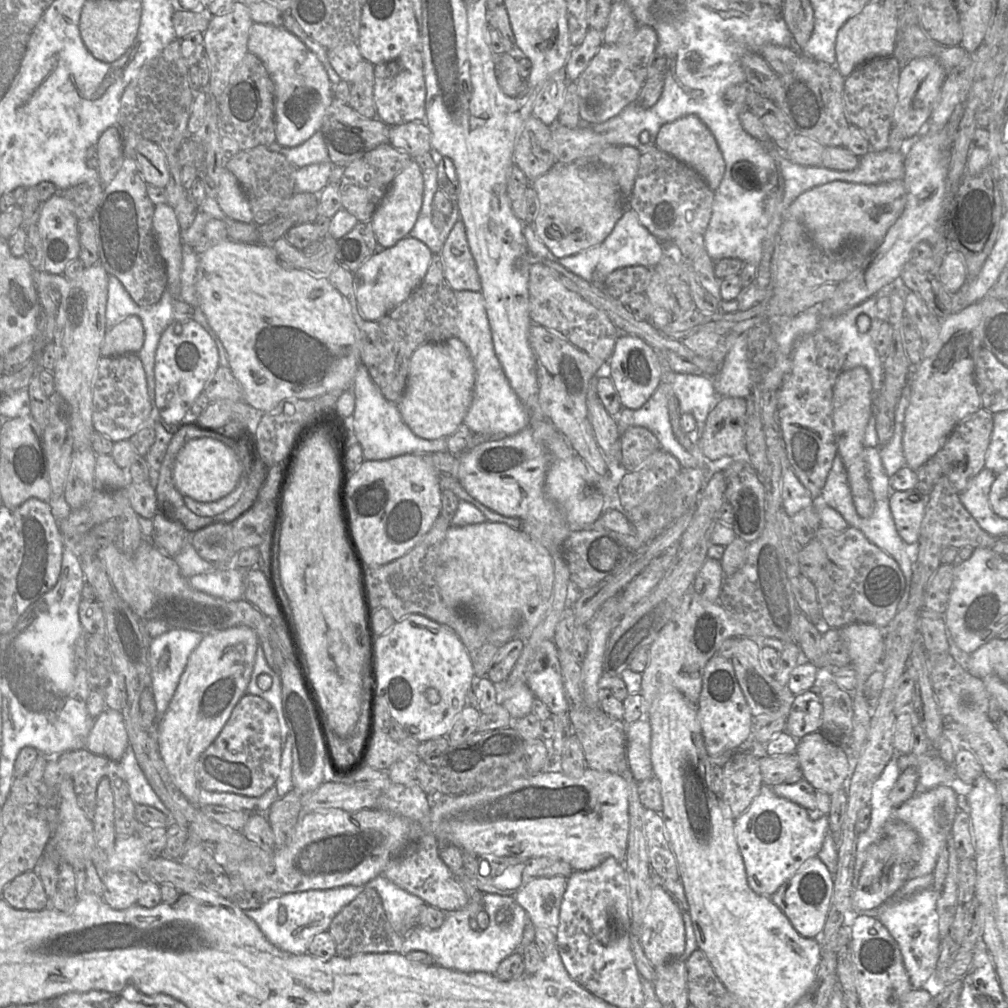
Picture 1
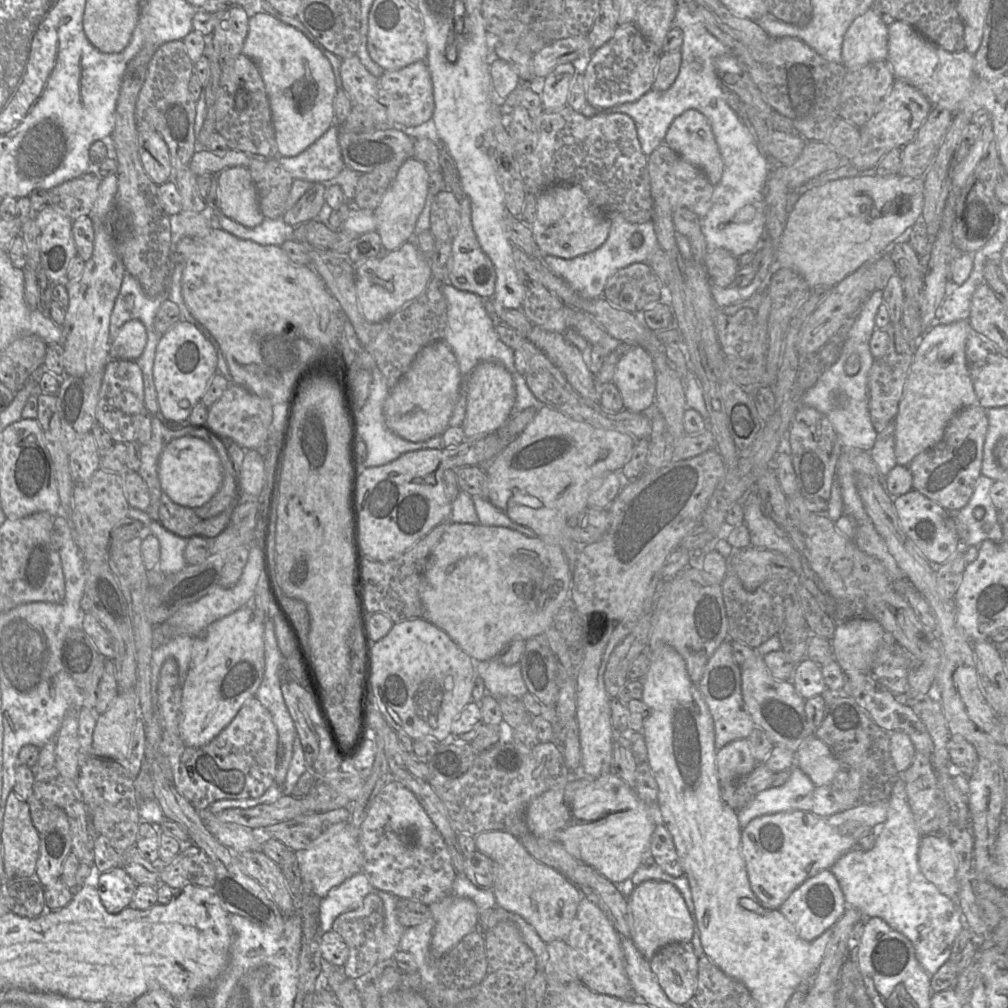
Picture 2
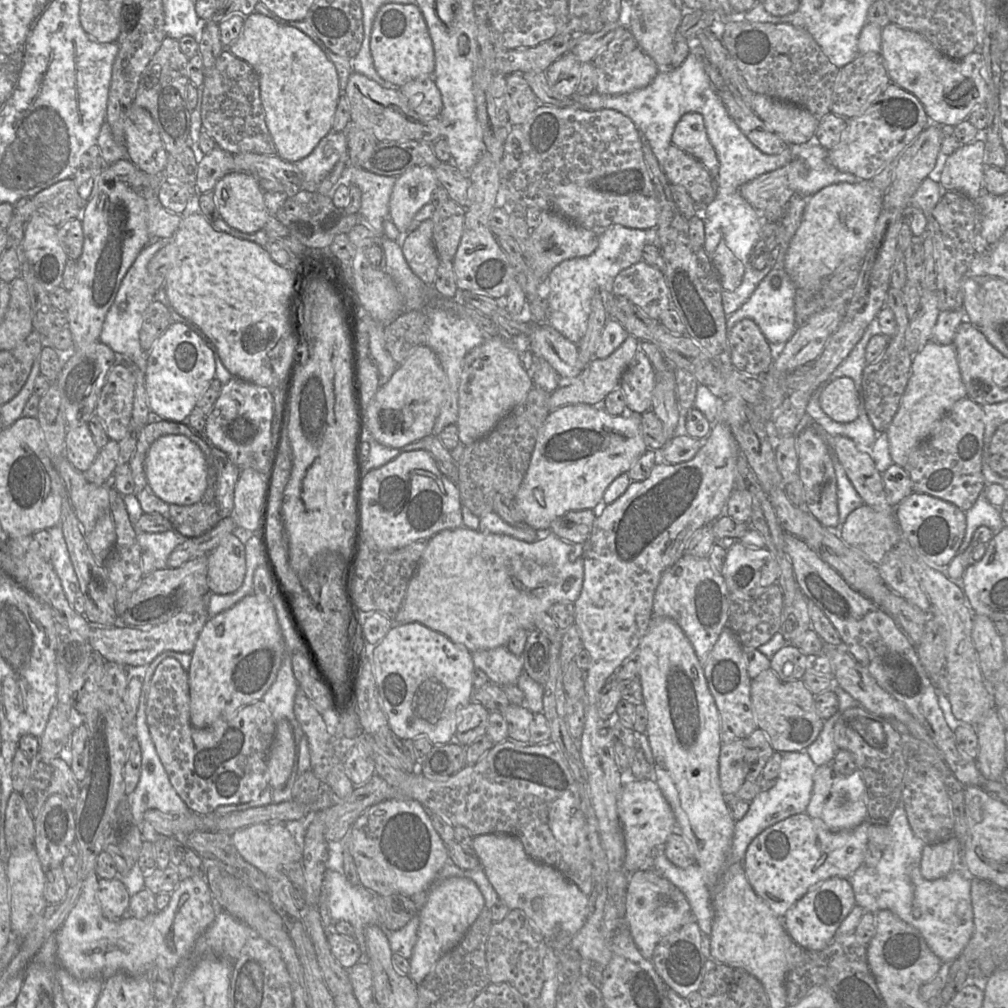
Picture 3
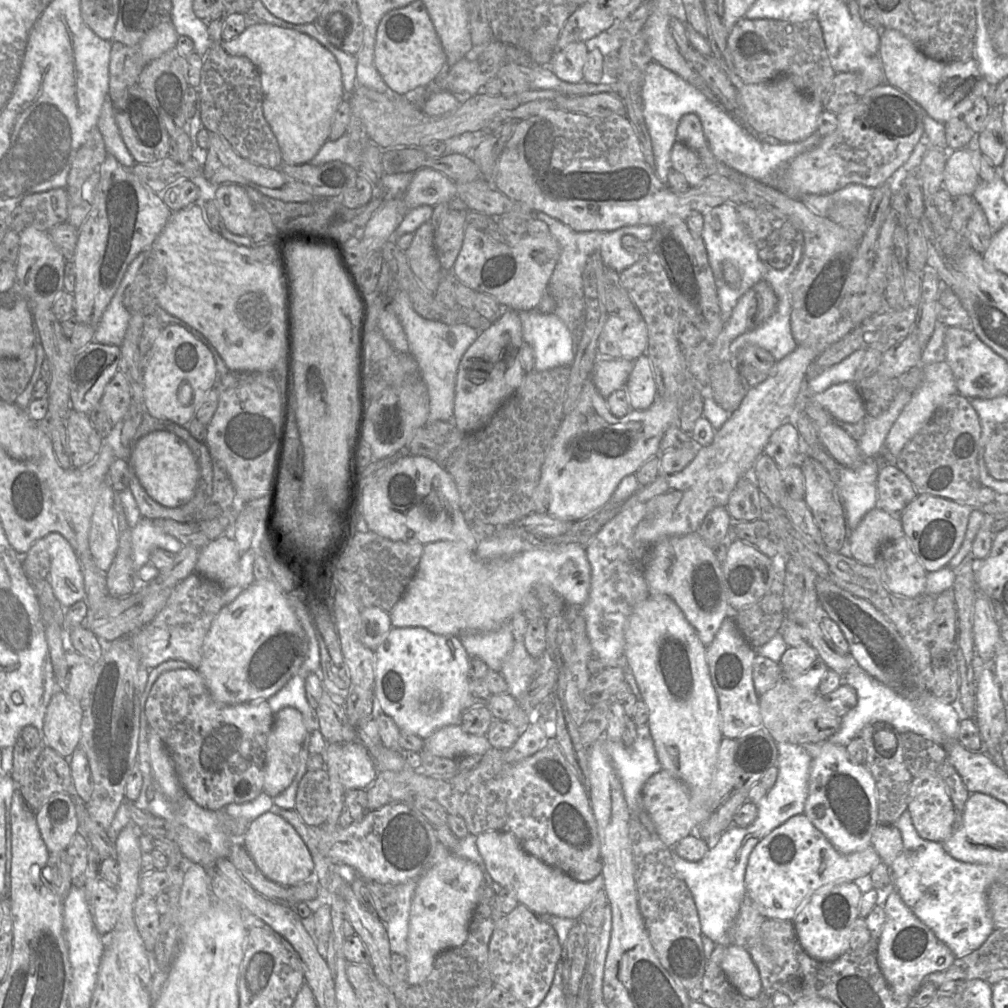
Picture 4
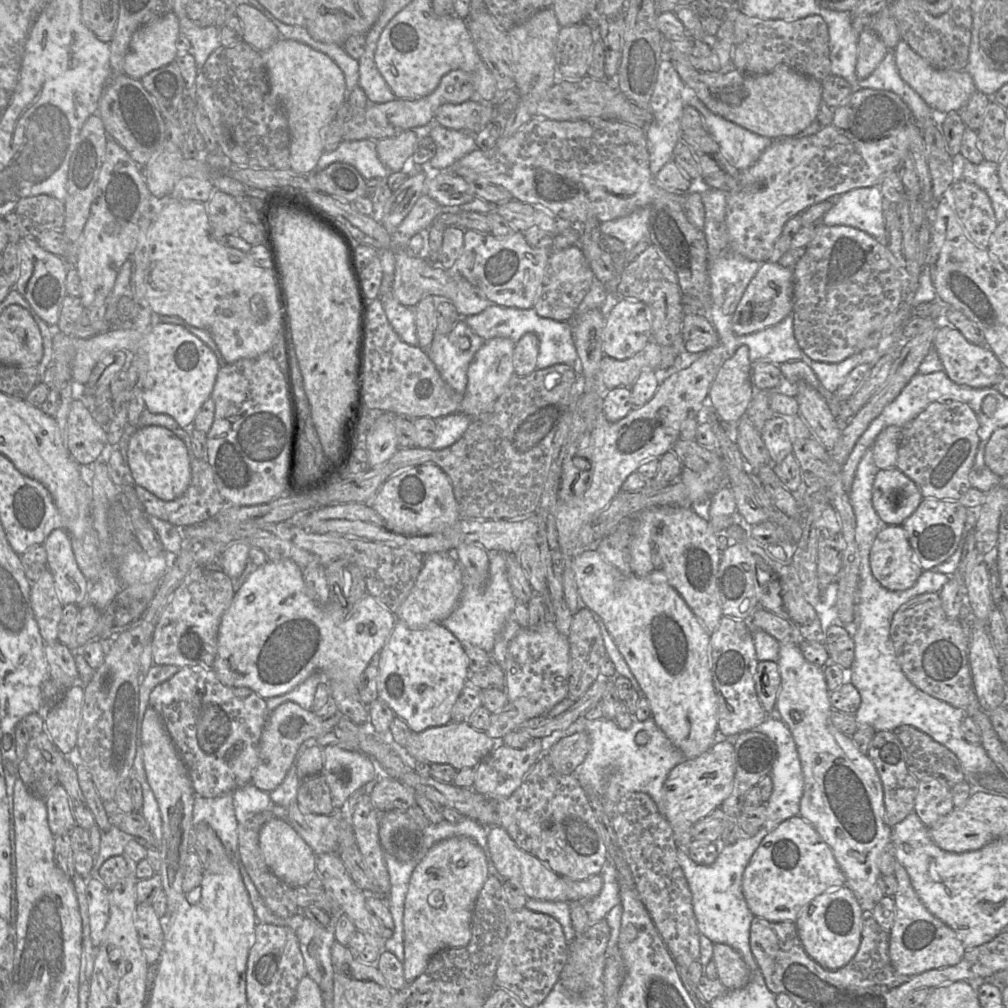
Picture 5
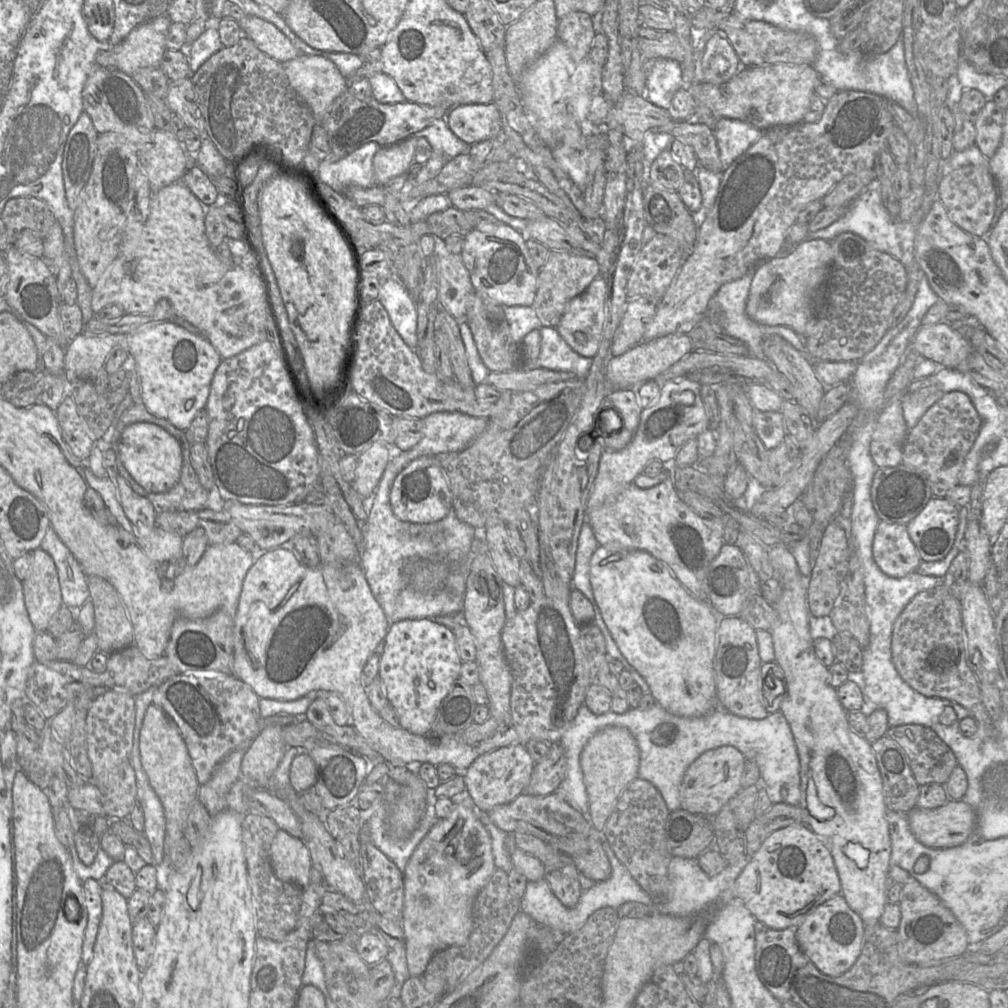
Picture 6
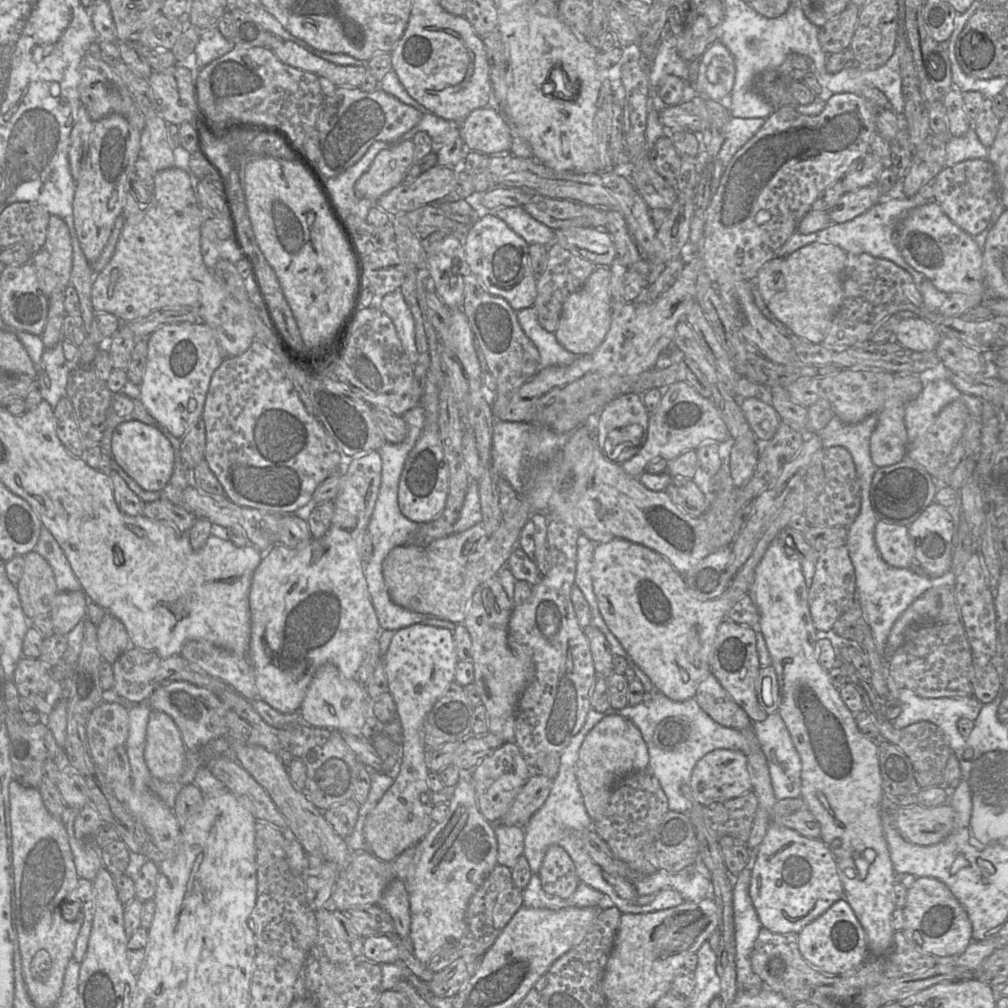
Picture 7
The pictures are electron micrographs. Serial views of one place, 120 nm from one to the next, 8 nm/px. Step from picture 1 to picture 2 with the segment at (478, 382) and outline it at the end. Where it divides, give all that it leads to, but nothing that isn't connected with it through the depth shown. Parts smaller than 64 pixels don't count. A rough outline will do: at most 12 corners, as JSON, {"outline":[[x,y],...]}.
{"outline":[[448,282],[443,340],[461,373],[449,426],[462,427],[469,377],[499,363],[516,391],[513,414],[543,406],[516,370],[484,299]]}

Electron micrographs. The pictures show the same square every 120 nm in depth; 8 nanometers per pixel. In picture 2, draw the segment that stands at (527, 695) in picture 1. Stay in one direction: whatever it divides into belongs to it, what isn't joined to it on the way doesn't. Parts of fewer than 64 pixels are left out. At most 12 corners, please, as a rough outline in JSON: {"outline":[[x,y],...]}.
{"outline":[[496,658],[476,662],[476,673],[495,698],[528,692],[520,664]]}

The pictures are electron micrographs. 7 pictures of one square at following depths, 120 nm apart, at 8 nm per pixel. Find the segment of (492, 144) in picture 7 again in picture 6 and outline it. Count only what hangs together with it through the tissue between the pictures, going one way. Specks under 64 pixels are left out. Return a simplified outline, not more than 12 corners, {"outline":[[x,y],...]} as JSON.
{"outline":[[494,102],[448,111],[451,131],[469,145],[501,137]]}

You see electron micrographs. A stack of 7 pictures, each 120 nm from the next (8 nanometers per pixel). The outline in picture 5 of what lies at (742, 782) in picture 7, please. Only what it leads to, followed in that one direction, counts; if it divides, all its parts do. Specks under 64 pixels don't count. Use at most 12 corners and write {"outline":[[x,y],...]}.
{"outline":[[733,739],[685,759],[663,785],[674,841],[731,792]]}

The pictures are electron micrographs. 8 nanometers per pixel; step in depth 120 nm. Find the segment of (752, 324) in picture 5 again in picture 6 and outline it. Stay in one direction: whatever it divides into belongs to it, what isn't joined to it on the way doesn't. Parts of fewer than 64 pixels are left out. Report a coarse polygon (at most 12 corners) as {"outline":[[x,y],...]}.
{"outline":[[803,240],[754,269],[755,322],[803,336],[832,263],[830,241]]}

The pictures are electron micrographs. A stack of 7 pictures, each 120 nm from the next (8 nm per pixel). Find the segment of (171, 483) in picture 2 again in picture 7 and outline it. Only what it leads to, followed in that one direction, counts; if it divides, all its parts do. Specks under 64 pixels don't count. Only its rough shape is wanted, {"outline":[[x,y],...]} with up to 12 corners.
{"outline":[[137,420],[113,431],[118,465],[145,491],[174,469],[170,441]]}

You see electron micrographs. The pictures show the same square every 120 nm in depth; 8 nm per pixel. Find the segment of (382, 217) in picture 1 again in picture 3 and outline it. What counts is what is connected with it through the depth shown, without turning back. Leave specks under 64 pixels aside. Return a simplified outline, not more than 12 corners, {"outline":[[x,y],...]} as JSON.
{"outline":[[434,168],[397,177],[389,219],[402,235],[439,185]]}

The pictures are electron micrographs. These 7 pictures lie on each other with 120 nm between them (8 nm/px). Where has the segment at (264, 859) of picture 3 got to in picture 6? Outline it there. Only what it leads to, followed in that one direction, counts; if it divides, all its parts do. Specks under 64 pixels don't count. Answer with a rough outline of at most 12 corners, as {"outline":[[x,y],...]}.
{"outline":[[279,829],[270,847],[275,875],[303,890],[312,860],[305,843]]}

